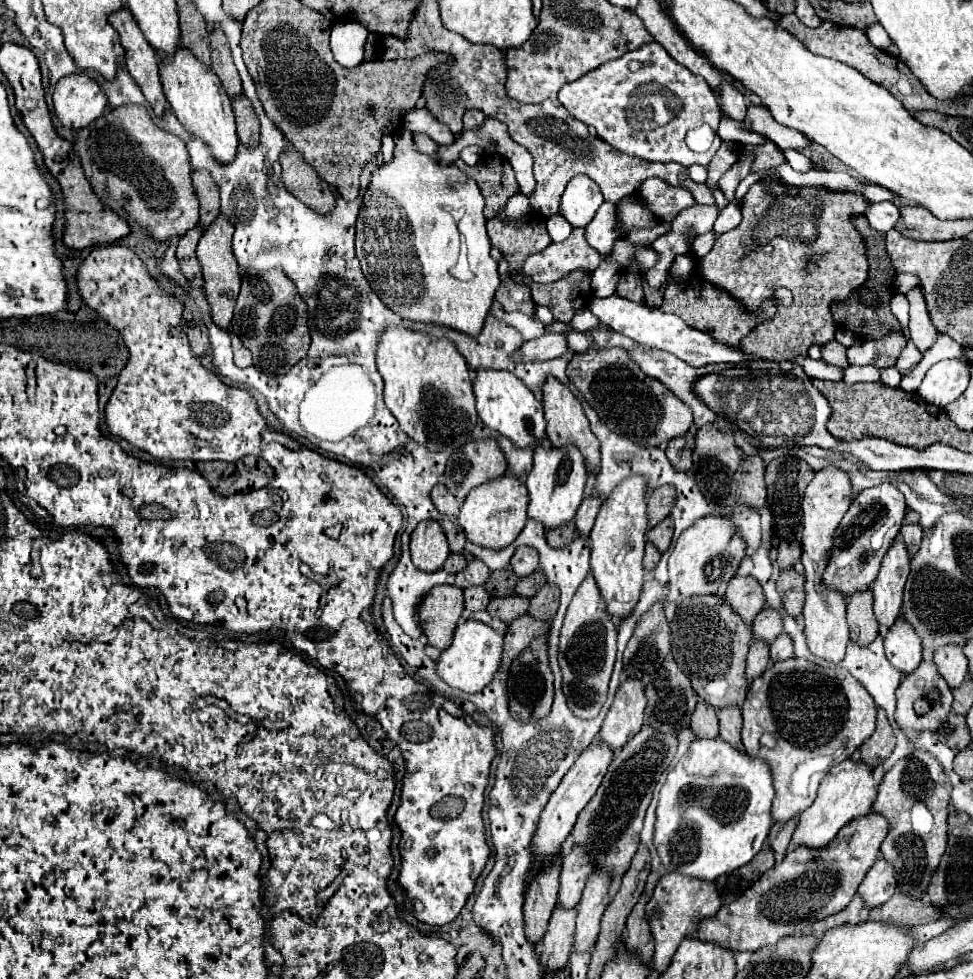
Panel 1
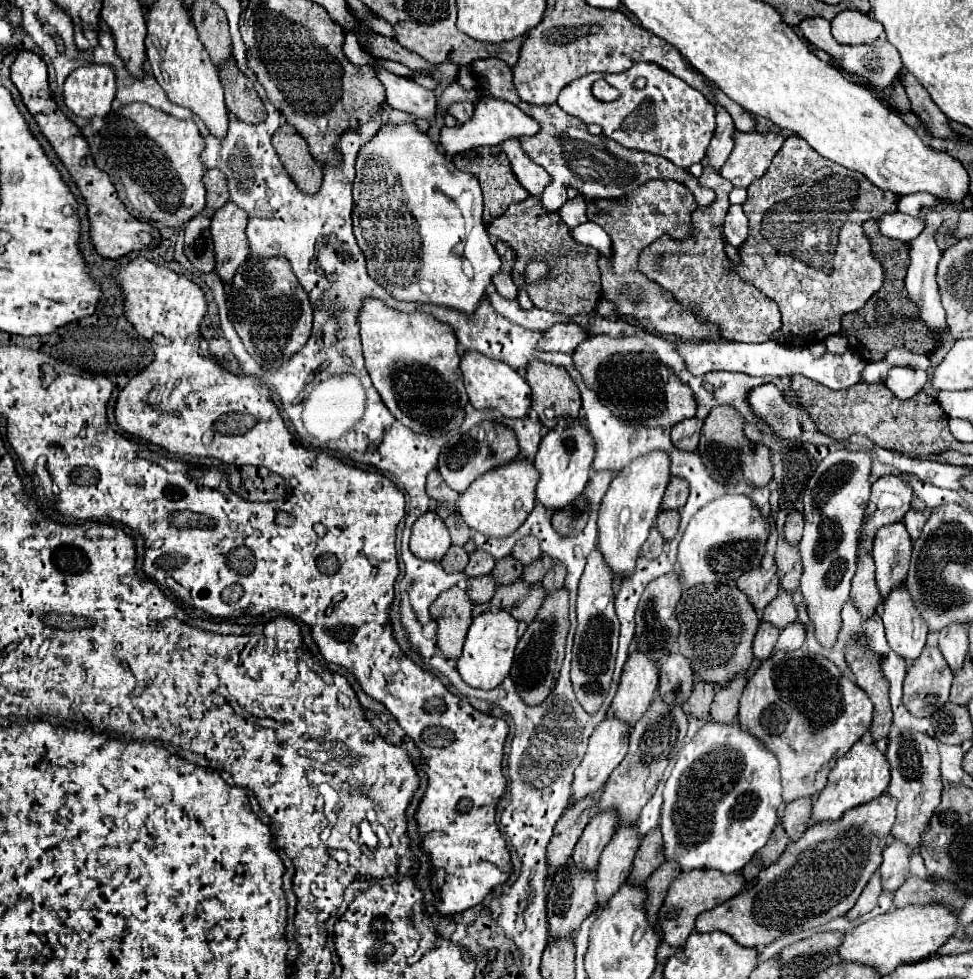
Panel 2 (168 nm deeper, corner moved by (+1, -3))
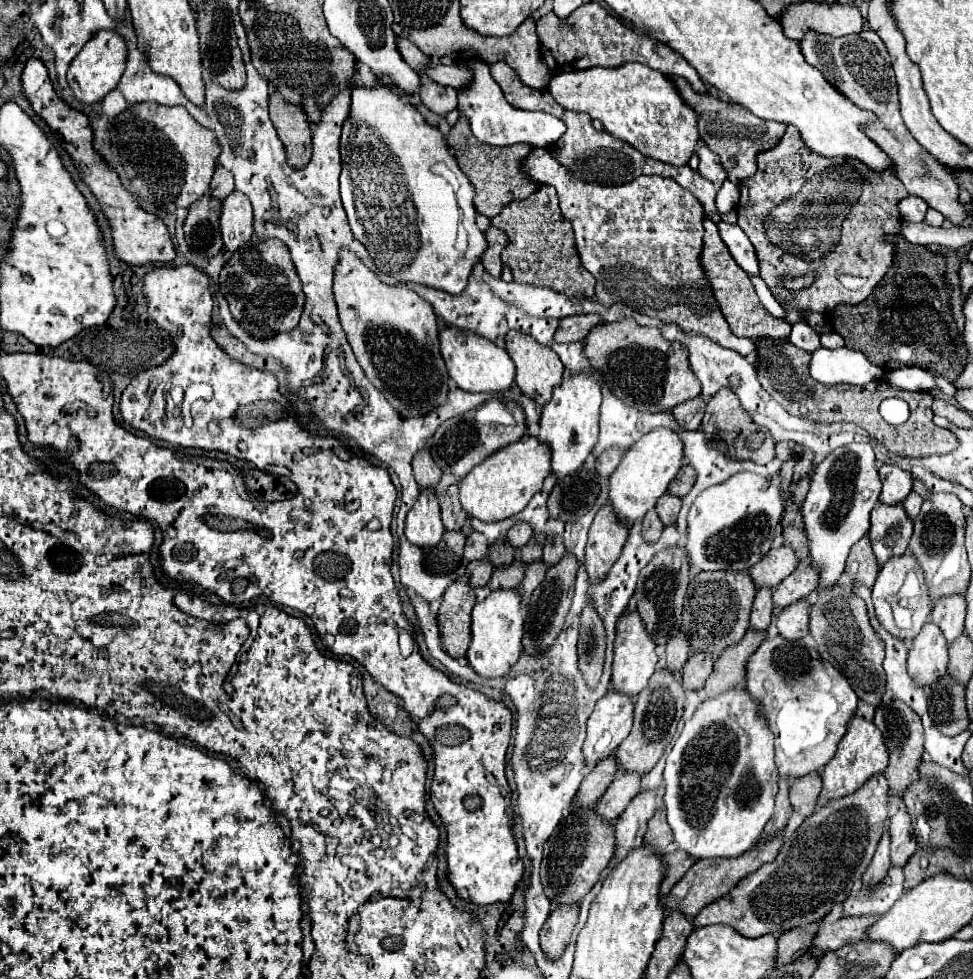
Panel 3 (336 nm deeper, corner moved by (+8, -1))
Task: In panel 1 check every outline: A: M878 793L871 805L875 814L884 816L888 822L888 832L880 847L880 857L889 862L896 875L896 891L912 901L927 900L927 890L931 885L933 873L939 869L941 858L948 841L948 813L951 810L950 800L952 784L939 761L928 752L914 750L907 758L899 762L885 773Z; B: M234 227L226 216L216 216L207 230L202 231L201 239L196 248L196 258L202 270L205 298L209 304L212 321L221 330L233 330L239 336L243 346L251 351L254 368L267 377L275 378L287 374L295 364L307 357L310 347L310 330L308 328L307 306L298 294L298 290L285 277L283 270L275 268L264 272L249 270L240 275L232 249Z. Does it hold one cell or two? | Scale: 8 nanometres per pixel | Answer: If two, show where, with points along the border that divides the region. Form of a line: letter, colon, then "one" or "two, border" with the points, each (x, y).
A: one
B: two, border (241, 276), (239, 278), (239, 292), (229, 324), (230, 329)

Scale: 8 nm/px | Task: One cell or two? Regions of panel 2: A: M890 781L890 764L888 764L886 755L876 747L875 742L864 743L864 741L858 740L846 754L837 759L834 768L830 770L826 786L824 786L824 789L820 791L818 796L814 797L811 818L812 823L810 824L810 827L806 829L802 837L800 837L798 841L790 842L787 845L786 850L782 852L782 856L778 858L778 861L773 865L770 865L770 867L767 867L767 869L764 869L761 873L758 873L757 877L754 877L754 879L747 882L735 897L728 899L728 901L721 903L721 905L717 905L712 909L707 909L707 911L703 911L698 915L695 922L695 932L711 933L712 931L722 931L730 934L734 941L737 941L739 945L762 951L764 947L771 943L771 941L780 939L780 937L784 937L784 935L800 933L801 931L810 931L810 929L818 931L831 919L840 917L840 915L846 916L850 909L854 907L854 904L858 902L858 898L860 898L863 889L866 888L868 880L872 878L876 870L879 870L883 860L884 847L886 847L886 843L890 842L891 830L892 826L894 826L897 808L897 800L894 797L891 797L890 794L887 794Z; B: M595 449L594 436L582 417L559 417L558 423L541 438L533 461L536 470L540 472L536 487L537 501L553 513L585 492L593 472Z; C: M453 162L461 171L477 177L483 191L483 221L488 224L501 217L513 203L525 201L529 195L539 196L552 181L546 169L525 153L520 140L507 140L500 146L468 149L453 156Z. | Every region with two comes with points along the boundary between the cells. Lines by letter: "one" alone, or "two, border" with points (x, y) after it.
A: two, border (886, 792), (884, 791), (866, 803), (853, 806), (834, 820), (812, 822)
B: one
C: two, border (500, 146), (509, 161), (513, 174), (530, 194)

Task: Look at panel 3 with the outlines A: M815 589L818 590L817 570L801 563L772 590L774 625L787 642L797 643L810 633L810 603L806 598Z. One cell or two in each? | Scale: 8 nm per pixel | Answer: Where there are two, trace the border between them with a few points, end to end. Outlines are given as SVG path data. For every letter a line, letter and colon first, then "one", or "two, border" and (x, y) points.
A: two, border (805, 599), (801, 598), (775, 613)

